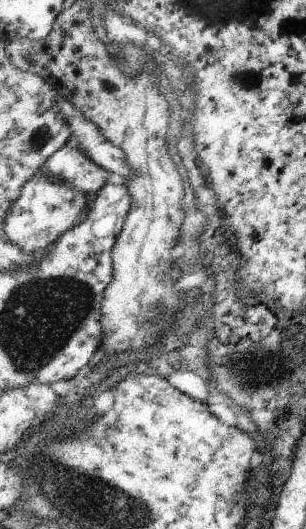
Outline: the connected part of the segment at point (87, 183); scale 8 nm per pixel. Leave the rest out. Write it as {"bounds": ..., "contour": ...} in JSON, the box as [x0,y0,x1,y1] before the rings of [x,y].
{"bounds":[43,146,109,192],"contour":[[[83,146],[62,148],[43,168],[47,174],[55,174],[59,182],[69,182],[75,190],[101,192],[107,184],[109,170],[99,166]]]}

